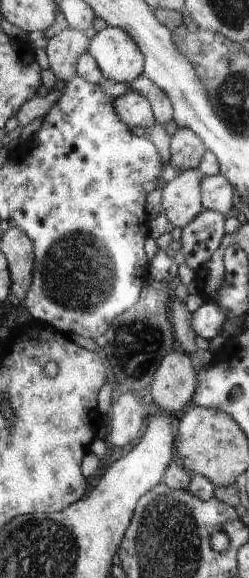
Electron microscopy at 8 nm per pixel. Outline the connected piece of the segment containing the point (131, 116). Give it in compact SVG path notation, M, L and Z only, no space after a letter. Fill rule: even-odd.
M129 89L114 99L113 109L129 127L143 127L148 131L156 123L149 101L137 90Z

